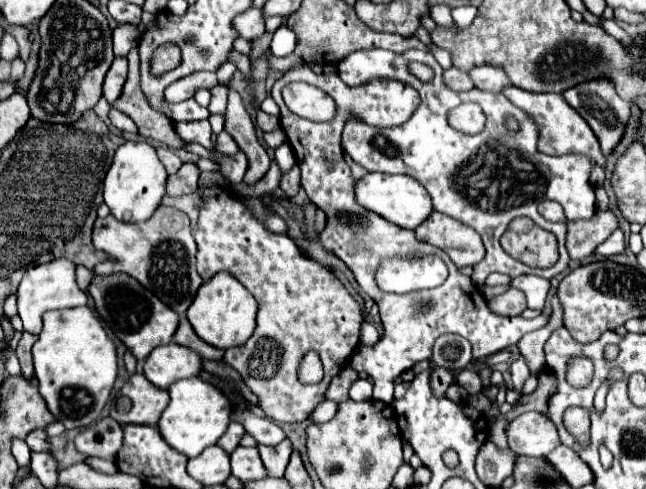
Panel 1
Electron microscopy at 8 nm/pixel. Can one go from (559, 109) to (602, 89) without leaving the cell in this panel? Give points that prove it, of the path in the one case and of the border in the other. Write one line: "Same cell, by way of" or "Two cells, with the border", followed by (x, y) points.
Two cells, with the border (562, 94), (563, 98), (587, 121), (587, 124), (589, 124), (600, 142), (602, 153), (606, 156)

